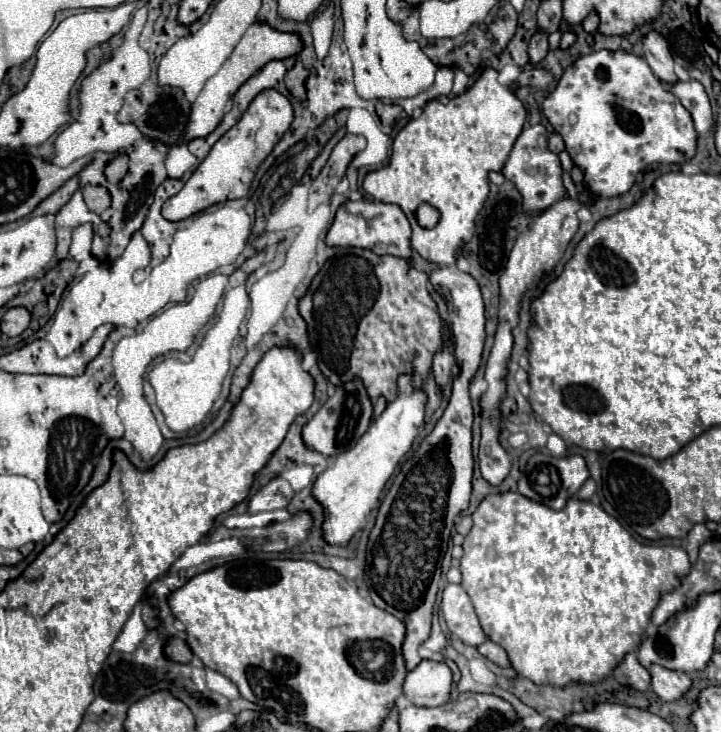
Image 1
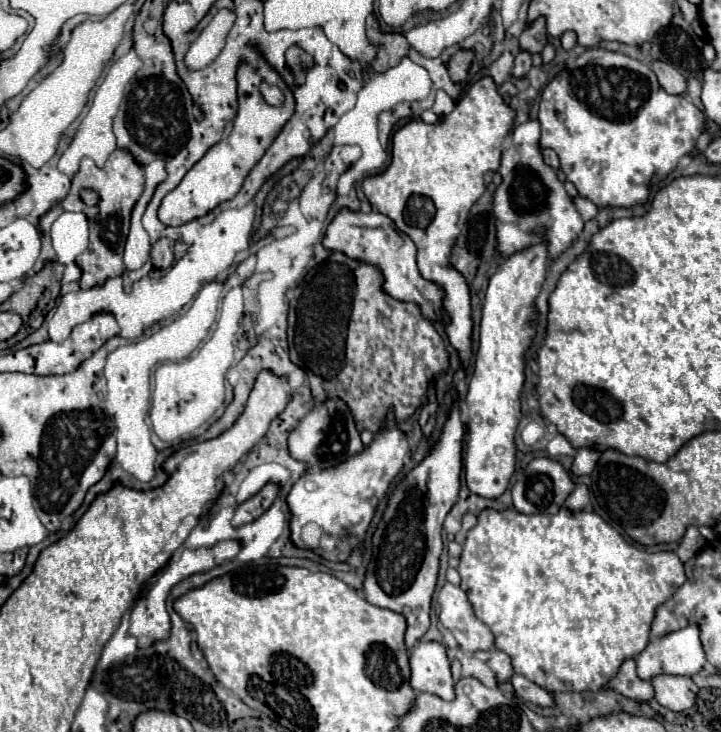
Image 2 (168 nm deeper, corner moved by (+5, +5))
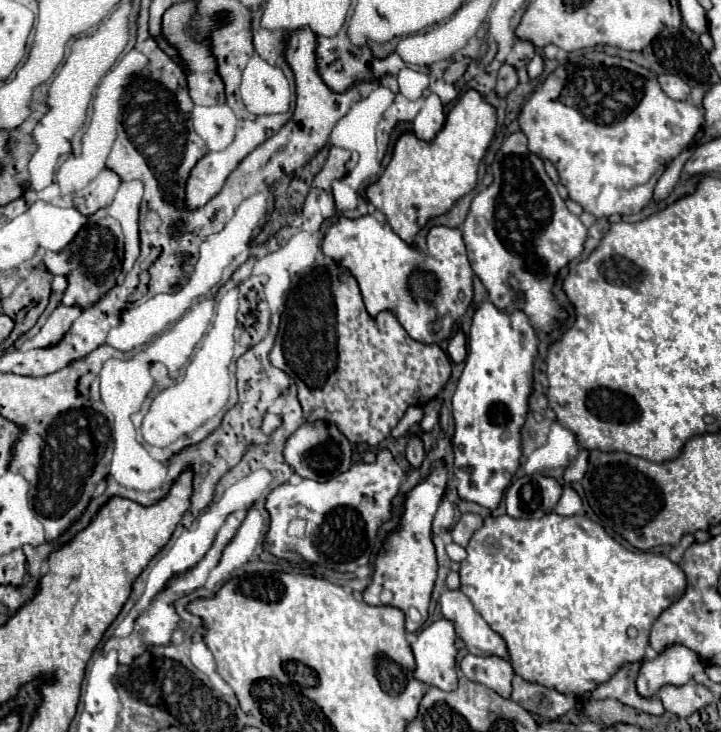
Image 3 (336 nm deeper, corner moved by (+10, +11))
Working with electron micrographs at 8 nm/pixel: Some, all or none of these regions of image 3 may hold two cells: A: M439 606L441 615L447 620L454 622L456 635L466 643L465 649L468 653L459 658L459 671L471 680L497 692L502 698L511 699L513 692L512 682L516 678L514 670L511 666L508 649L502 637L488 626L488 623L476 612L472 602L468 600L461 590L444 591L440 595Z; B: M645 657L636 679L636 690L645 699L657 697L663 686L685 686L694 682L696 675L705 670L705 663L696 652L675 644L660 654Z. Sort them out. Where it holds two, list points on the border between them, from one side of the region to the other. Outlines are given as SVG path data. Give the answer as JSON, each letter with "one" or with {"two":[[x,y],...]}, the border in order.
{"A":{"two":[[468,653],[475,655],[497,655],[508,661]]},"B":"one"}

